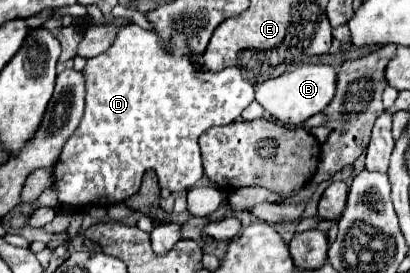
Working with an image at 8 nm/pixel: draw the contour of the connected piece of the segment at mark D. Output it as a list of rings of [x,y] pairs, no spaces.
[[[125,25],[123,29],[119,29],[119,37],[115,37],[111,49],[107,49],[105,53],[101,53],[99,57],[93,57],[85,63],[85,87],[87,87],[87,95],[85,95],[85,115],[77,127],[77,131],[69,137],[69,141],[65,143],[61,155],[59,155],[59,163],[55,165],[55,189],[59,191],[59,203],[61,205],[69,205],[69,207],[91,207],[91,205],[99,205],[99,207],[109,207],[115,203],[125,201],[127,197],[135,195],[141,187],[141,177],[147,169],[157,171],[159,177],[159,185],[163,189],[169,189],[171,193],[175,191],[187,191],[191,189],[201,177],[203,177],[203,165],[201,165],[201,153],[199,153],[199,145],[197,139],[201,133],[205,133],[209,127],[215,125],[227,125],[239,119],[241,111],[253,101],[253,85],[249,81],[245,81],[239,73],[239,69],[235,67],[227,67],[219,73],[209,73],[203,69],[197,69],[195,65],[191,65],[187,59],[183,57],[173,57],[169,53],[165,53],[165,45],[161,43],[161,39],[147,29],[141,29],[137,25]]]

